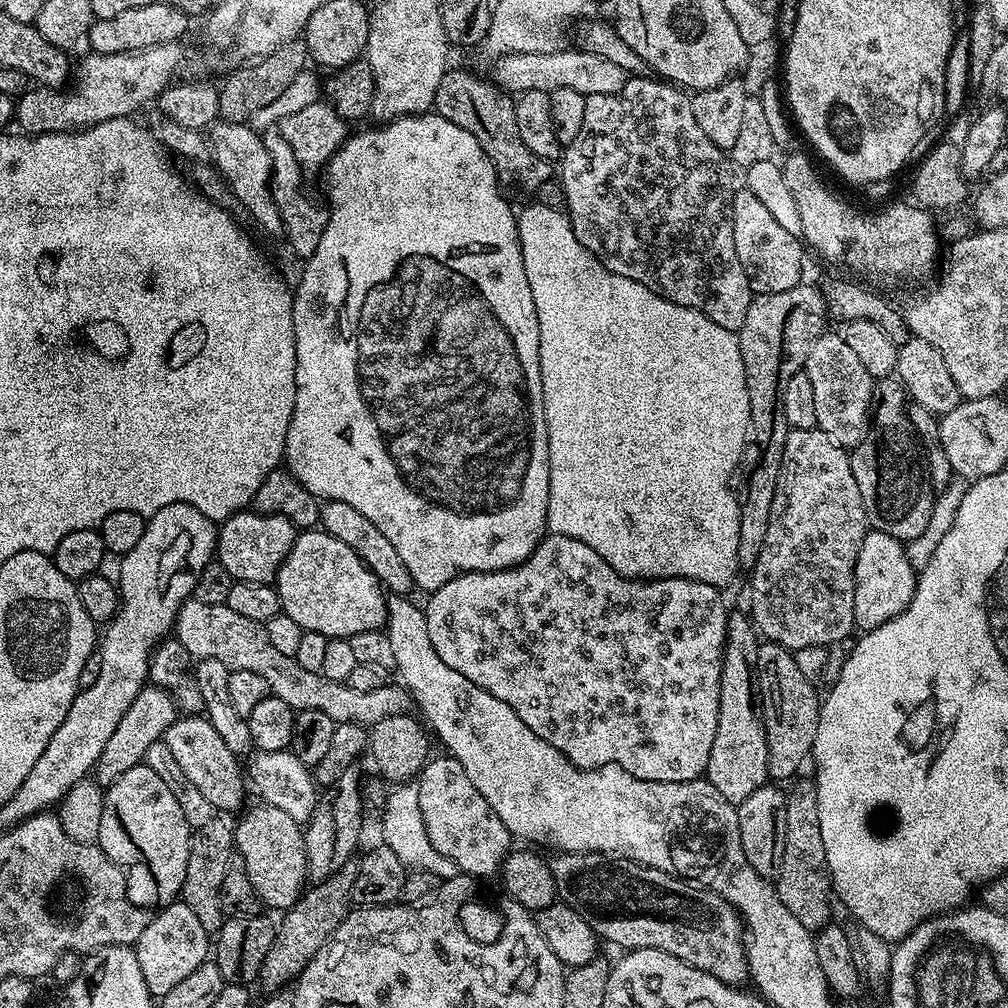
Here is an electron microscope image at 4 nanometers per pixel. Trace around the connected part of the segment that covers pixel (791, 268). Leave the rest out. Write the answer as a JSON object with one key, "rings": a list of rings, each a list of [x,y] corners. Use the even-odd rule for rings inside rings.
{"rings":[[[747,186],[737,191],[732,203],[734,214],[734,250],[744,267],[748,285],[756,294],[778,294],[801,283],[804,272],[805,245],[800,236],[790,234],[781,223],[766,210],[765,203]]]}

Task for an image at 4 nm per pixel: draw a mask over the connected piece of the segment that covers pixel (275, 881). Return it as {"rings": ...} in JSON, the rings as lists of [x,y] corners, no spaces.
{"rings":[[[249,803],[239,813],[240,821],[235,821],[234,848],[246,866],[246,874],[250,874],[250,886],[254,886],[260,896],[261,905],[287,910],[293,908],[306,891],[308,859],[304,828],[301,821],[290,818],[290,814],[278,810],[278,806],[255,803]]]}

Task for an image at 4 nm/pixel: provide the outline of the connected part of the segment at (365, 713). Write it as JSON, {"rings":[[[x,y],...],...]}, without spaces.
{"rings":[[[190,598],[176,616],[174,636],[180,639],[179,647],[196,660],[217,660],[233,672],[250,670],[266,678],[271,695],[282,698],[282,702],[289,704],[293,710],[322,710],[322,714],[327,714],[337,724],[354,722],[371,726],[382,718],[405,711],[410,704],[407,691],[396,682],[386,683],[378,690],[363,692],[354,690],[346,682],[302,670],[295,656],[287,656],[270,646],[270,638],[263,624],[242,618],[242,614],[234,614],[227,604],[207,604]]]}

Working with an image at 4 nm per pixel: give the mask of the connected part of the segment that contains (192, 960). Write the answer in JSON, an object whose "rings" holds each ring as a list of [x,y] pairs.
{"rings":[[[173,902],[149,919],[146,930],[142,930],[135,942],[134,951],[138,966],[142,966],[142,978],[146,978],[146,990],[150,990],[153,998],[159,998],[209,959],[210,934],[202,922],[198,922],[198,914],[194,914],[188,904]]]}

